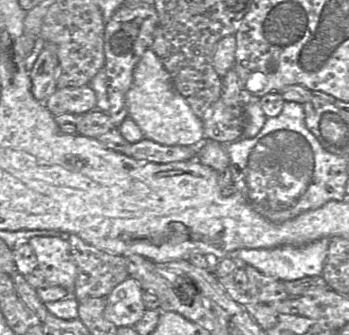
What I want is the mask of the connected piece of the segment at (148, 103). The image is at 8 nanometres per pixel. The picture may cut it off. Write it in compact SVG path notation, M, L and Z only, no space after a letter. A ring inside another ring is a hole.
M152 48L147 49L135 66L133 83L126 95L127 109L144 138L167 146L201 145L203 122L175 88L170 74Z

